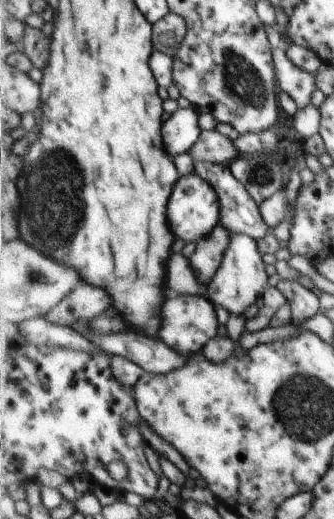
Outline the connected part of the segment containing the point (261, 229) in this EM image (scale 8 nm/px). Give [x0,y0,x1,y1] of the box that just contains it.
[194,160,272,239]

